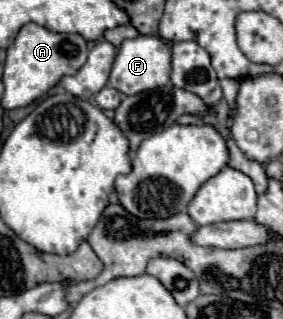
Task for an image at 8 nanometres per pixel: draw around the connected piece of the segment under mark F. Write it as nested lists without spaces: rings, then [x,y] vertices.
[[[137,36],[121,44],[113,62],[109,86],[113,86],[123,94],[139,94],[145,90],[165,86],[169,82],[169,72],[171,72],[171,46],[163,42],[159,36]]]

